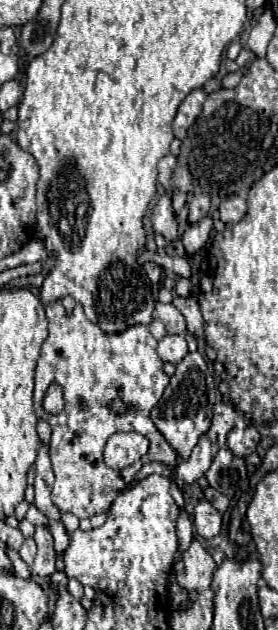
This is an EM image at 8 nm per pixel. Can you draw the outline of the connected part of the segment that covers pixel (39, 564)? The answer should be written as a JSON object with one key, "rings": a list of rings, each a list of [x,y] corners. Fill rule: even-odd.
{"rings":[[[37,526],[35,530],[35,542],[37,542],[37,556],[31,564],[31,572],[37,576],[51,576],[55,572],[55,550],[53,550],[53,536],[47,526]]]}

